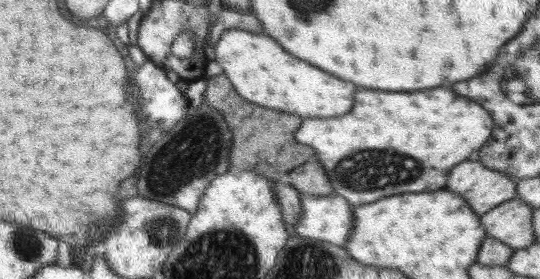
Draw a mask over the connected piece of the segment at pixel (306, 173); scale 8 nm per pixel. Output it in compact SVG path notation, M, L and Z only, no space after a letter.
M317 158L295 167L289 172L289 178L290 184L299 193L305 193L310 197L329 196L334 193L333 185Z

